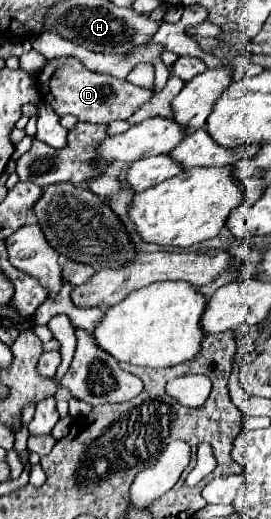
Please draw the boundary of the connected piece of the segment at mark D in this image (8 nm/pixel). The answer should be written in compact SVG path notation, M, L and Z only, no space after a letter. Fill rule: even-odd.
M59 57L47 61L39 81L41 97L45 95L45 101L55 109L57 115L63 117L69 113L75 115L79 121L89 123L111 123L117 119L129 119L141 105L145 105L153 97L151 89L137 87L127 79L117 79L111 75L89 71L75 57ZM43 79L47 79L47 85L43 85Z

